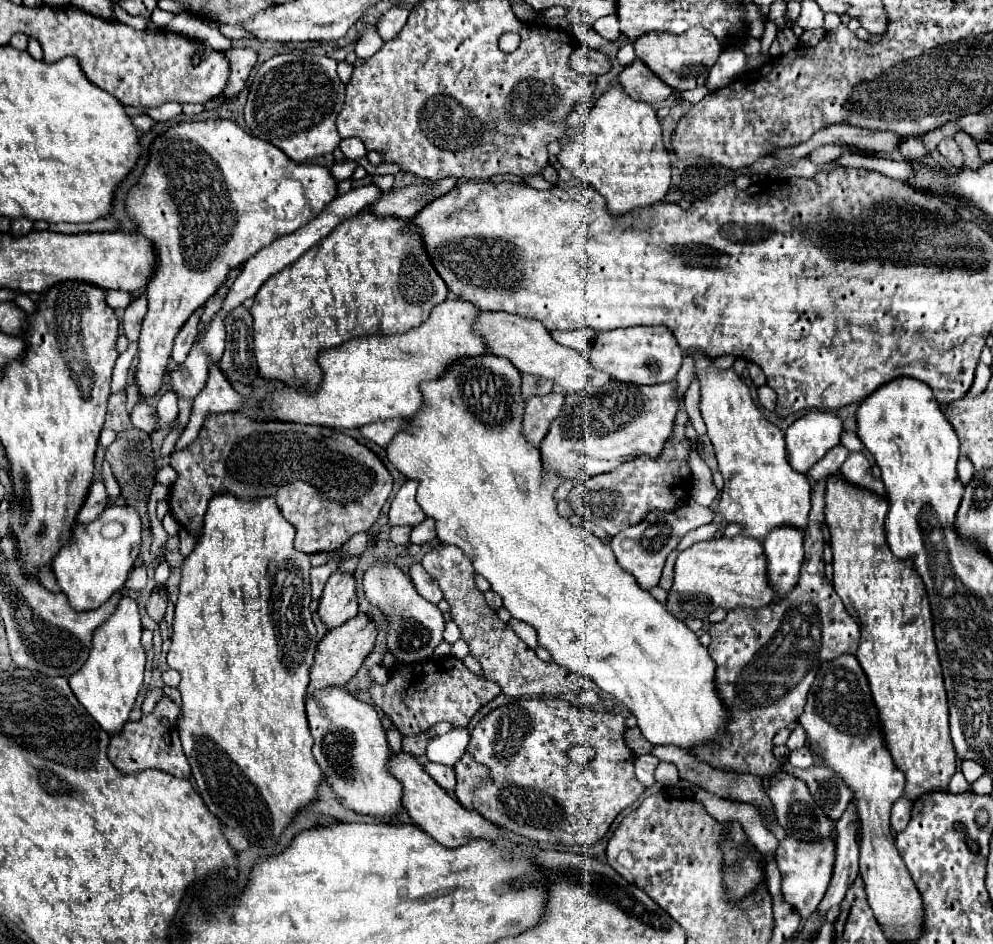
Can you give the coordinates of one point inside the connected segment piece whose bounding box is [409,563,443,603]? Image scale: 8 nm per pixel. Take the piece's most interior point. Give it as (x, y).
(424, 583)

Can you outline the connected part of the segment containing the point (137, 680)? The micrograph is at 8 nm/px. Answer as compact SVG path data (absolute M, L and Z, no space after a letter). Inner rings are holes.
M123 595L113 615L93 633L91 651L85 665L69 677L69 685L79 703L107 733L121 731L143 685L147 655L141 645L141 629L137 603Z

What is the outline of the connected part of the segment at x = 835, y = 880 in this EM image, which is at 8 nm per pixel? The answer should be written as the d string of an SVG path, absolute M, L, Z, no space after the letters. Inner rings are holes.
M853 805L847 807L843 817L835 823L835 867L833 867L833 877L829 883L829 889L819 905L821 917L825 915L827 909L833 905L839 905L841 899L845 897L847 887L855 881L859 875L859 845L857 845L857 811Z

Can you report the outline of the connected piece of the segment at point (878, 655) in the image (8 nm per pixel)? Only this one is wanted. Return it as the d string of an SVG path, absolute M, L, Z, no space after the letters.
M839 473L827 477L825 521L831 531L831 547L833 547L833 569L835 569L833 587L861 627L861 643L855 655L869 679L889 751L897 767L907 777L905 797L915 801L919 795L927 791L943 791L947 787L949 777L955 773L957 755L949 737L949 709L941 665L937 657L937 645L933 637L933 615L929 595L925 591L925 583L921 581L919 573L913 569L913 563L897 561L897 557L893 557L893 553L889 551L883 527L885 515L887 515L885 497L867 491L863 487L857 487L853 483L847 483L845 477L839 477Z

